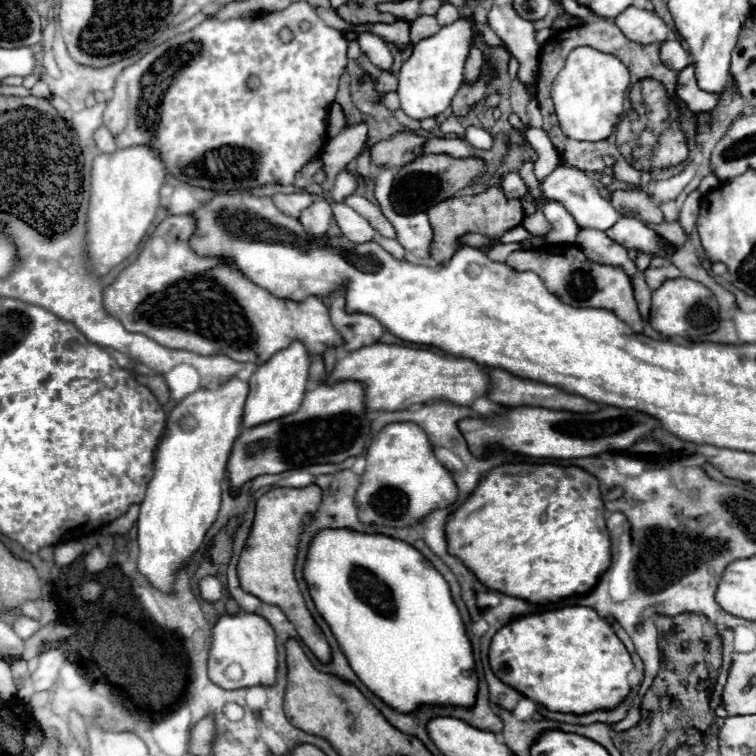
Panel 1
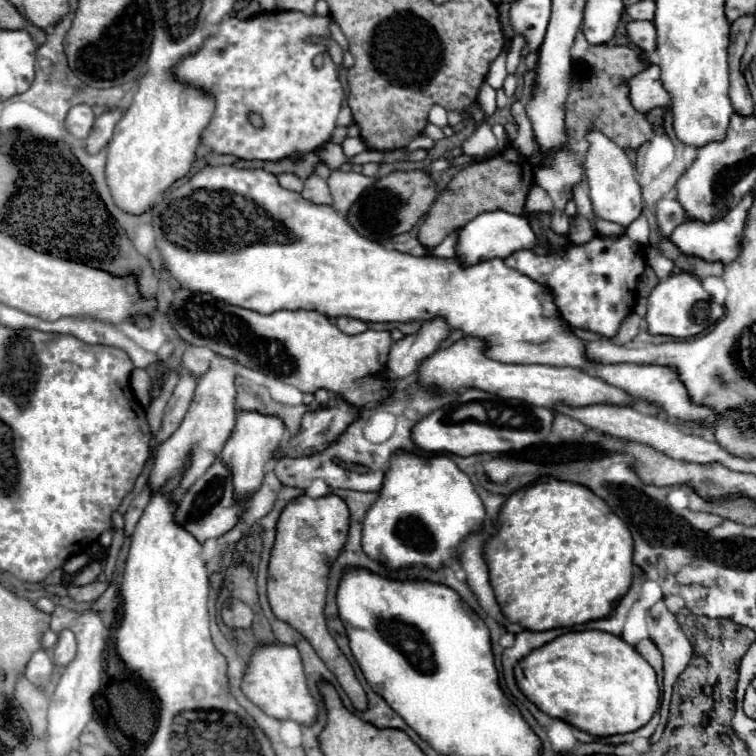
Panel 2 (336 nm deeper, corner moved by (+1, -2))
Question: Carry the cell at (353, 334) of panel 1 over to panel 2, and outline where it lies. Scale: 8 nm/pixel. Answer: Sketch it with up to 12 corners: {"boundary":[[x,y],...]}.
{"boundary":[[337,318],[337,328],[349,336],[363,334],[367,324],[355,318]]}

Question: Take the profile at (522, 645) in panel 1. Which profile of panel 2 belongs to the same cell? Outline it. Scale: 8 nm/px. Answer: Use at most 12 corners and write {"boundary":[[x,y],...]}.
{"boundary":[[567,632],[515,666],[591,736],[645,726],[657,676],[623,638]]}

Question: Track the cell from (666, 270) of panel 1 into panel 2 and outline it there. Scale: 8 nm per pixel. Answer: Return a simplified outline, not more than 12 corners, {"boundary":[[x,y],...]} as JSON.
{"boundary":[[647,248],[647,262],[659,280],[671,276],[675,262]]}

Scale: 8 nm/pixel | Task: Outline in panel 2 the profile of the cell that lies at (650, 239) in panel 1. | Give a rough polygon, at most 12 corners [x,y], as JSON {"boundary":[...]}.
{"boundary":[[485,212],[459,230],[463,264],[539,242],[525,214]]}

